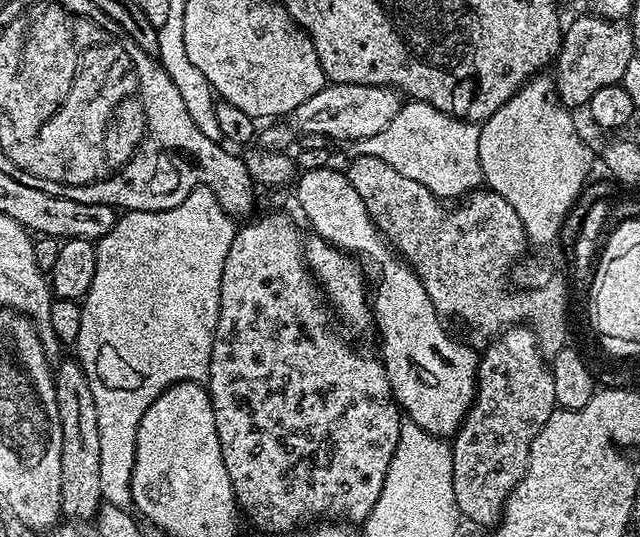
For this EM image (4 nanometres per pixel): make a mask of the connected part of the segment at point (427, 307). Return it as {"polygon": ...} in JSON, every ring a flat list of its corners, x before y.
{"polygon":[[329,166,301,171,295,188,296,200,317,235,365,261,368,259,380,264,370,303,374,325,380,331,378,356,384,362,392,397,401,413,432,436,455,436,476,397,477,349,467,348,444,329,445,321,434,302,430,302,426,286,422,286,410,265,394,255,384,235,372,225,366,206,362,206,362,198,358,198,358,190,350,186,341,169,339,172,336,166]]}

